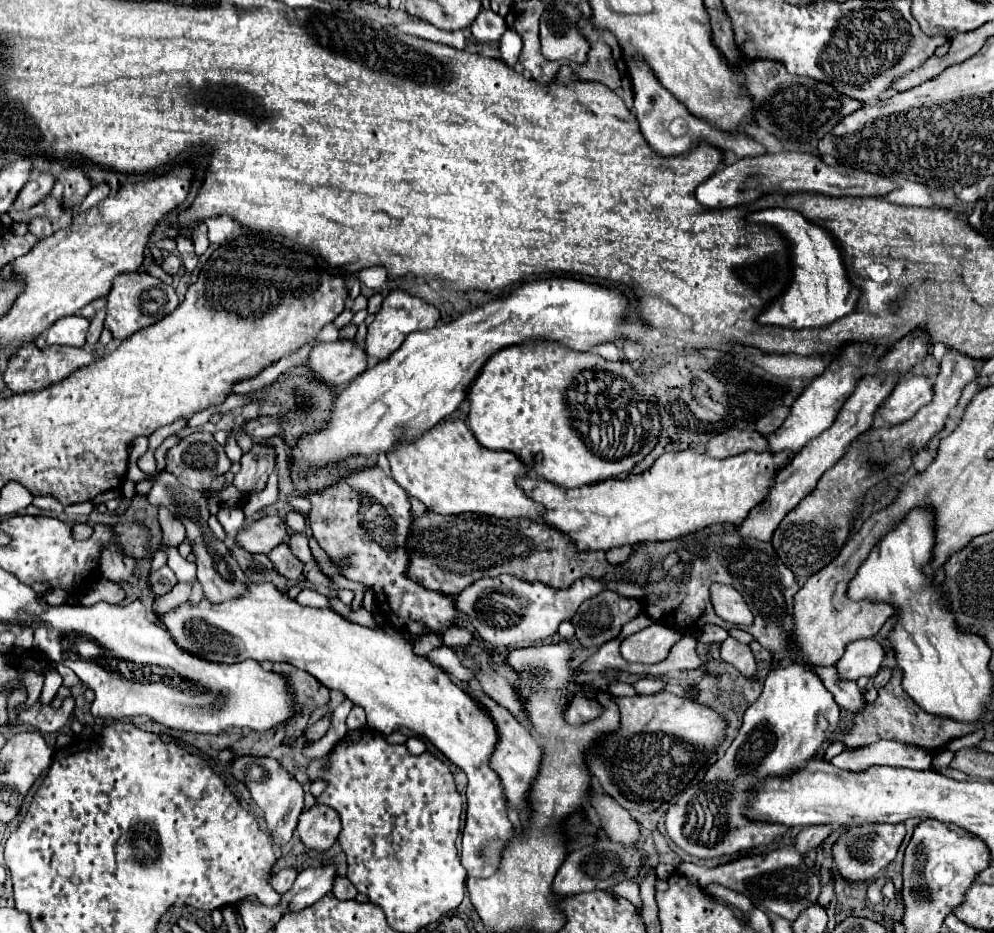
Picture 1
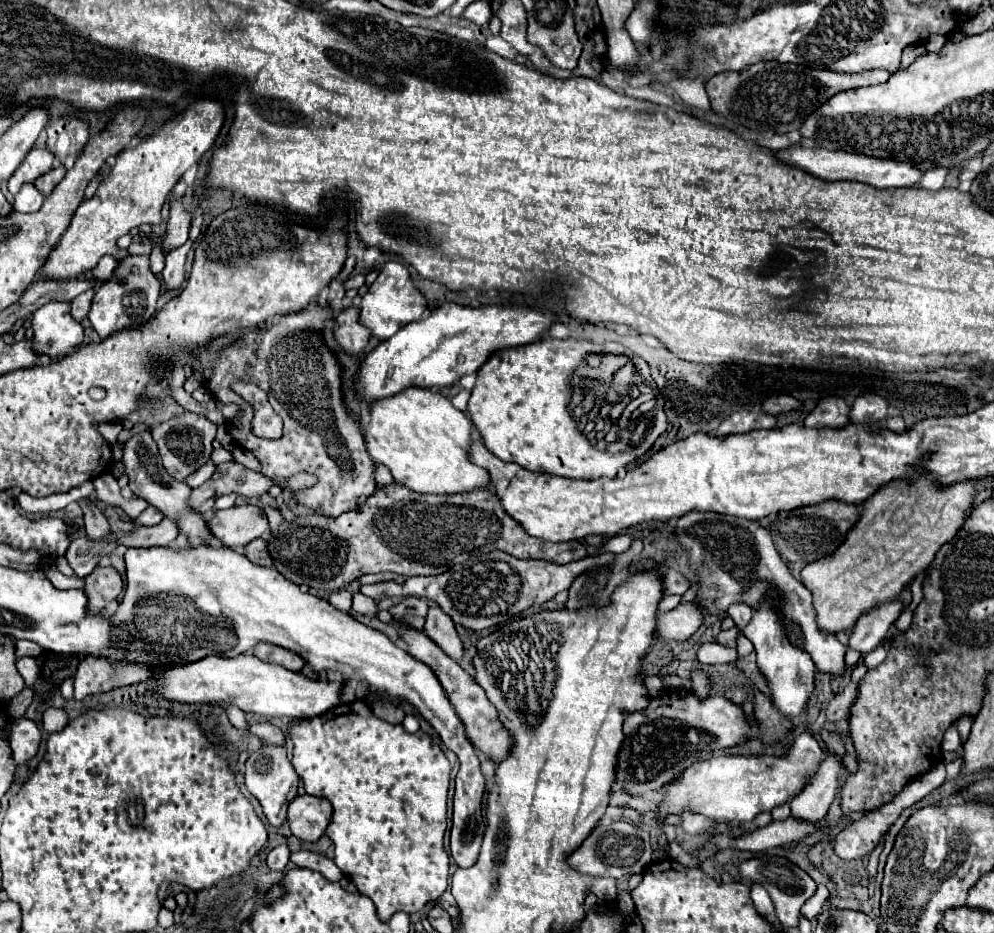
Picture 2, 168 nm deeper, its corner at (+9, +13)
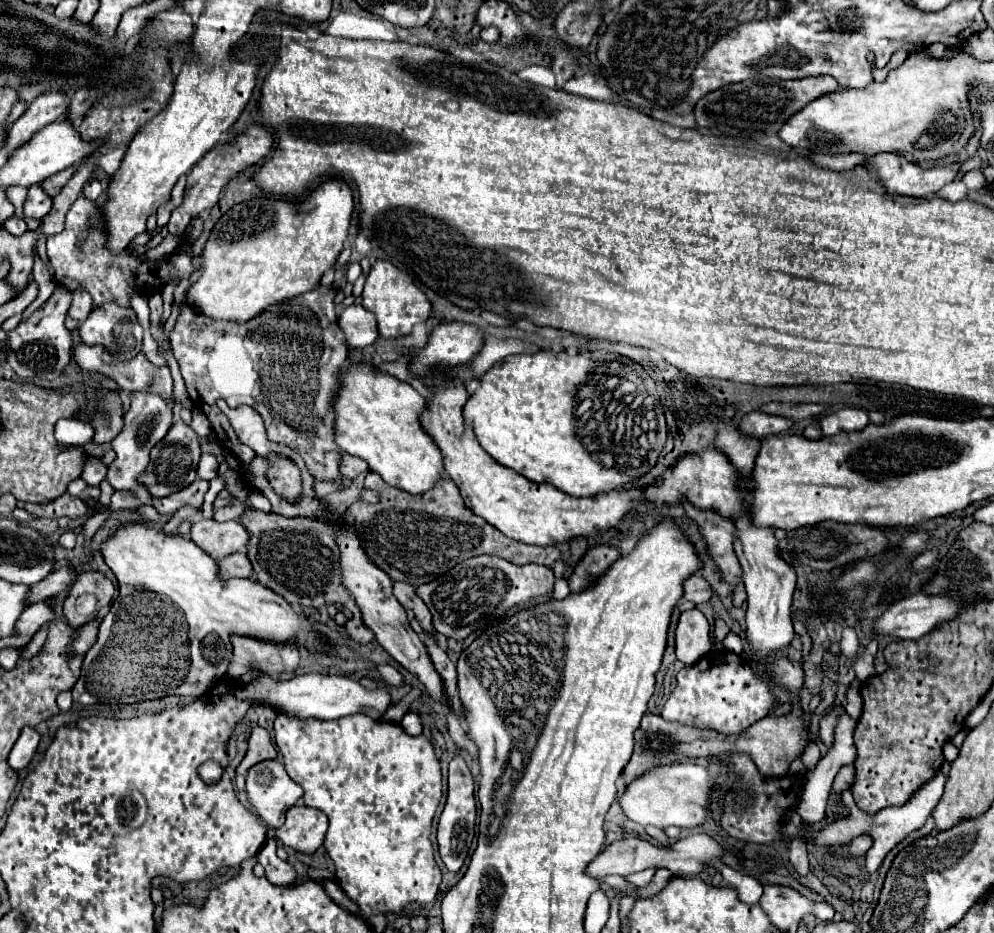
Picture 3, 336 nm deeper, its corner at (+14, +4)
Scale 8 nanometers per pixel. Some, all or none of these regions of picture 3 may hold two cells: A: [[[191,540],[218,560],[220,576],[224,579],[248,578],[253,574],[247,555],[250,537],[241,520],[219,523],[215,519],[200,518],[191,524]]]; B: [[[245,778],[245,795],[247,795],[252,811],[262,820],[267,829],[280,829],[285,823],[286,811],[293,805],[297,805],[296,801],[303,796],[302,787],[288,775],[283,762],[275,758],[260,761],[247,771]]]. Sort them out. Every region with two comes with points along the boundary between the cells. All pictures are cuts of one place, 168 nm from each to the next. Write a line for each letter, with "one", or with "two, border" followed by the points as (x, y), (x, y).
A: two, border (246, 552), (232, 552), (218, 561)
B: one

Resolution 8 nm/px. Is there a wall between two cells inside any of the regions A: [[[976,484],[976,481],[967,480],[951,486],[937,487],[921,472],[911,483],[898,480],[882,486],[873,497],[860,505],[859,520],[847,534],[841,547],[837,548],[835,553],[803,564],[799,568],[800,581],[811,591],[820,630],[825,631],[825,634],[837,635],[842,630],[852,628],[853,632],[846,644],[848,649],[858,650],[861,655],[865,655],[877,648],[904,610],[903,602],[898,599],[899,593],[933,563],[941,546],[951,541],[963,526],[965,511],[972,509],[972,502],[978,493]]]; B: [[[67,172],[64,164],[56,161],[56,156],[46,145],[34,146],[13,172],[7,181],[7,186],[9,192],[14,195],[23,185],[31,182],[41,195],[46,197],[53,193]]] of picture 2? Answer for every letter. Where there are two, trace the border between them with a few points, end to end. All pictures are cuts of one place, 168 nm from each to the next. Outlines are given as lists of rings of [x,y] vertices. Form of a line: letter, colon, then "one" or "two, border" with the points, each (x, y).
A: two, border (897, 599), (894, 598), (886, 601), (864, 612), (853, 624), (853, 627)
B: two, border (57, 162), (44, 173), (32, 183)

